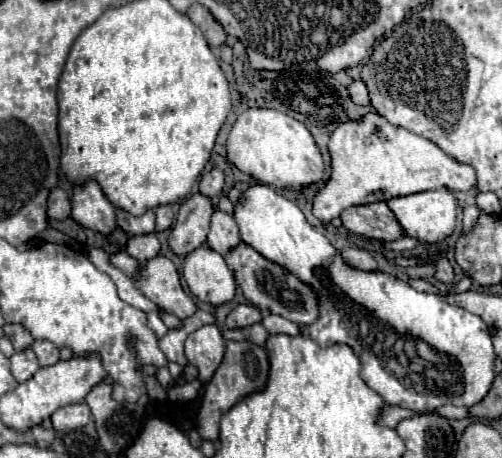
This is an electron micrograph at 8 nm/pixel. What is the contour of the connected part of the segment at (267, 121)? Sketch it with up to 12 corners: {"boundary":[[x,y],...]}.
{"boundary":[[249,108],[227,138],[241,172],[299,190],[325,174],[311,132]]}

